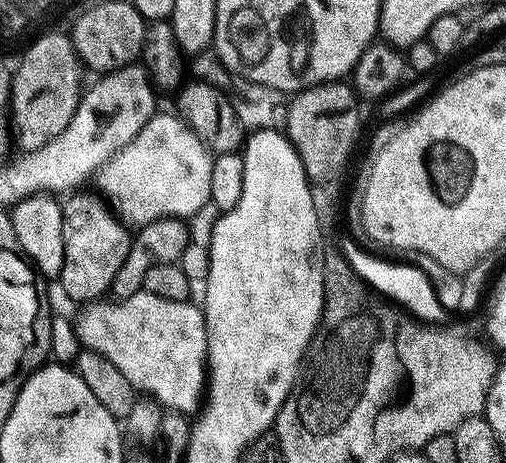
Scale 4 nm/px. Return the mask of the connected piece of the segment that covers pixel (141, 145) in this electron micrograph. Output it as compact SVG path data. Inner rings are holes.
M171 115L152 116L129 144L122 146L94 173L94 181L108 199L107 207L125 225L136 230L159 220L191 218L212 199L210 170L213 153L179 115Z

